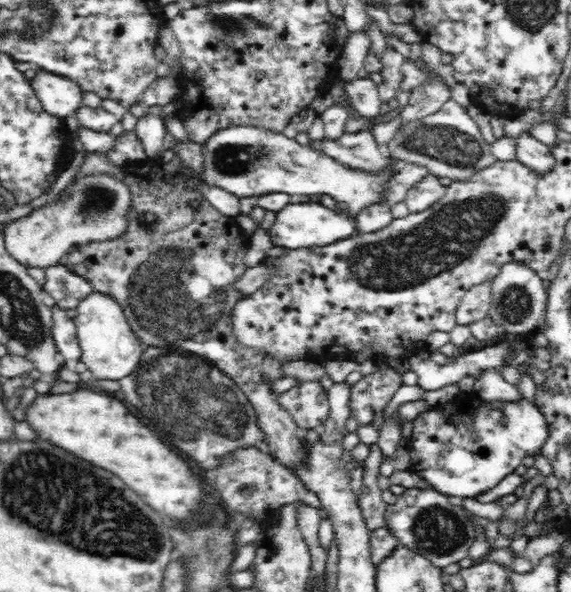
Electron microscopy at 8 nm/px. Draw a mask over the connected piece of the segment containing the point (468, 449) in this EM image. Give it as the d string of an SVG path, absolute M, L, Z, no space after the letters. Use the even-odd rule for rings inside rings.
M474 391L470 395L460 395L458 398L462 400L463 396L464 399L467 400L468 404L472 403L472 412L468 412L468 414L466 414L466 410L462 412L462 406L456 406L456 408L452 410L452 408L450 408L450 400L438 400L438 404L429 404L428 408L424 408L422 412L418 412L418 414L416 414L414 420L411 422L412 432L410 437L407 438L407 445L409 446L411 457L411 465L409 470L418 474L420 479L422 478L422 480L427 482L432 489L435 489L442 494L463 498L474 498L484 494L484 492L490 490L490 488L493 486L496 486L496 484L498 484L498 482L500 482L500 480L502 480L506 474L513 472L516 467L521 464L522 459L526 455L539 454L541 452L543 446L545 445L546 439L549 437L549 422L544 414L542 414L542 411L540 411L536 405L526 399L522 399L521 403L508 403L500 401L491 401L489 403L488 401L483 401ZM417 448L426 448L426 450L422 450L422 452L430 452L430 456L438 454L438 460L426 460L426 468L418 468L416 463Z

